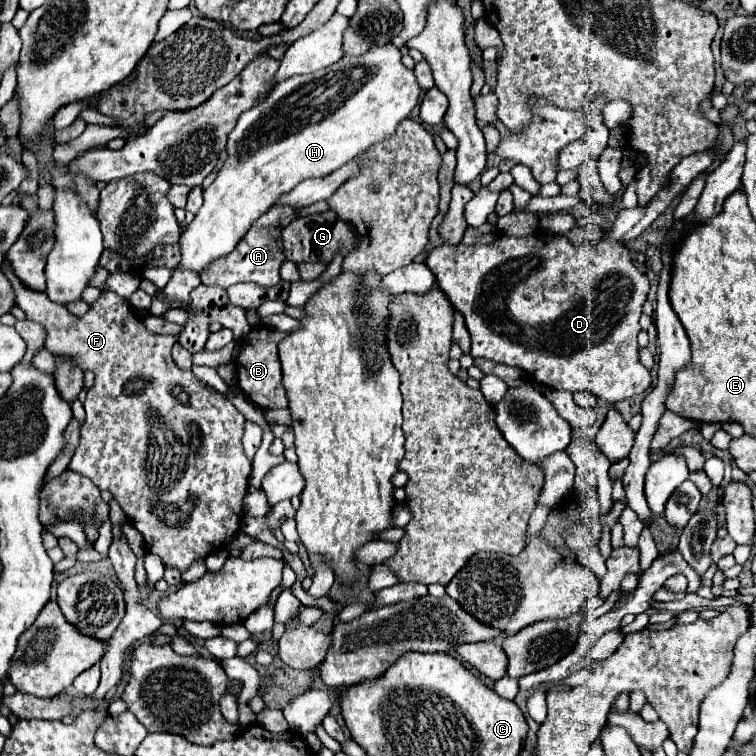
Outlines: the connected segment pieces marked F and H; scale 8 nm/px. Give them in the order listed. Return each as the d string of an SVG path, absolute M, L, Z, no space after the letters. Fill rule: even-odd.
M5 258L3 264L1 264L1 270L3 274L7 276L7 280L11 282L13 290L15 290L15 306L19 306L27 320L33 320L37 324L41 324L45 328L45 348L57 356L69 356L69 358L75 358L75 362L83 368L83 370L91 370L95 374L95 384L93 388L89 390L87 398L85 398L85 412L87 412L87 418L85 418L85 424L83 424L83 432L81 432L81 442L71 458L71 464L69 468L87 476L99 490L109 490L113 494L113 498L119 502L119 506L123 508L127 520L143 534L145 538L145 546L149 552L157 554L165 566L173 566L173 568L179 568L179 570L187 570L189 564L199 558L199 556L207 556L211 550L215 548L221 548L227 538L233 538L235 532L241 530L241 520L243 520L243 512L241 512L241 500L247 492L247 486L249 486L249 472L251 472L251 462L245 458L243 454L243 446L241 446L241 436L243 436L243 430L245 430L245 418L243 414L239 414L239 410L223 396L219 394L215 388L211 388L209 384L197 380L193 376L191 370L179 370L175 368L175 362L171 360L171 348L173 344L177 342L177 336L175 334L151 334L143 328L143 322L133 314L133 308L129 306L129 302L121 296L117 296L115 292L111 290L103 290L101 296L97 298L95 304L91 304L91 308L87 310L87 314L83 316L75 316L71 314L65 306L61 304L55 304L51 300L47 300L47 296L43 292L33 292L31 288L27 288L19 278L15 278L13 274L13 268L9 264L9 260Z
M393 44L375 46L359 58L341 58L319 72L291 76L289 80L275 84L265 102L239 116L239 122L227 142L229 158L219 170L215 182L203 192L205 204L183 232L179 268L201 272L211 260L231 252L231 248L235 248L235 244L245 236L251 222L267 212L283 192L295 188L295 184L307 178L327 176L353 160L359 152L365 152L377 140L391 136L399 120L405 120L415 108L419 92L421 88L413 76L413 70L403 66L401 52Z

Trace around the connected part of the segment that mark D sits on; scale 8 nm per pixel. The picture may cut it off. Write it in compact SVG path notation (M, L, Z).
M499 234L497 240L493 244L479 244L479 246L465 246L465 244L457 244L457 246L439 246L435 250L431 250L429 254L429 270L435 274L437 278L437 286L441 290L445 290L449 302L463 314L465 318L465 326L471 334L471 356L473 358L487 358L493 362L501 362L507 366L515 366L521 368L529 374L529 378L549 386L549 388L557 388L557 390L569 390L569 392L579 392L579 390L589 390L593 392L597 398L609 402L611 406L619 400L631 398L635 394L643 394L649 386L651 386L651 374L649 370L639 362L639 346L637 346L637 334L641 330L639 326L639 318L641 318L641 308L643 302L647 300L647 292L649 292L649 280L643 272L637 270L637 266L631 260L631 254L627 250L627 246L623 244L611 244L605 240L599 242L591 242L591 244L583 244L583 246L573 246L565 236L553 236L553 234L531 234L525 238L511 238L505 234Z

